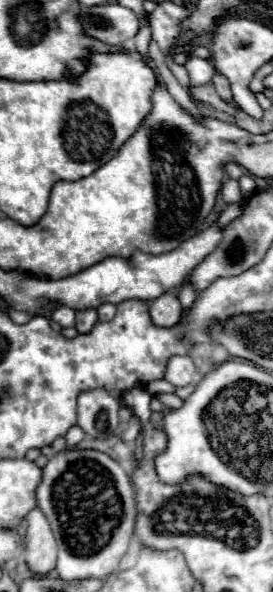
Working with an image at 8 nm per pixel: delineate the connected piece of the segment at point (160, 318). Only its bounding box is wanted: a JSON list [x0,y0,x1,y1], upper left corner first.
[150,293,182,327]

